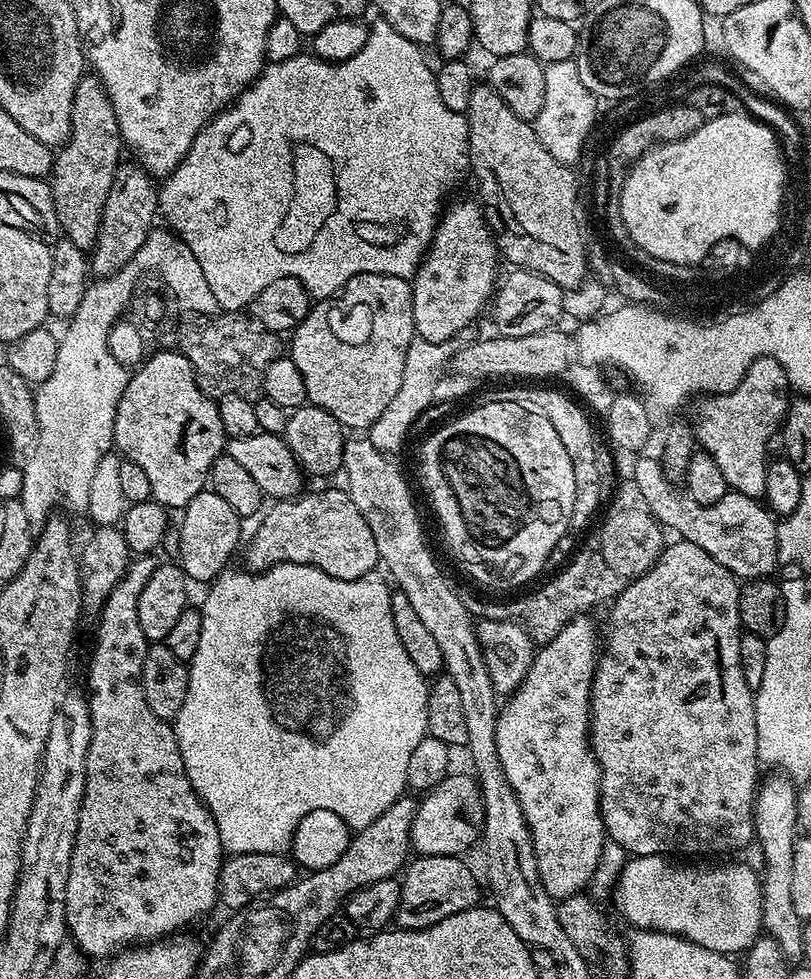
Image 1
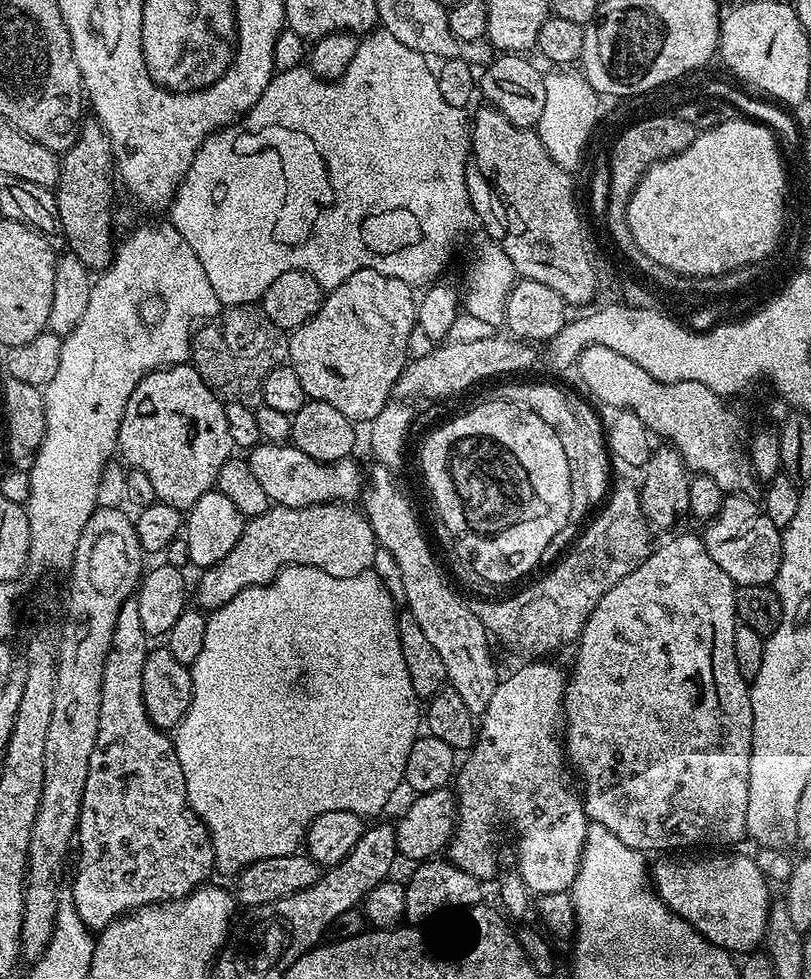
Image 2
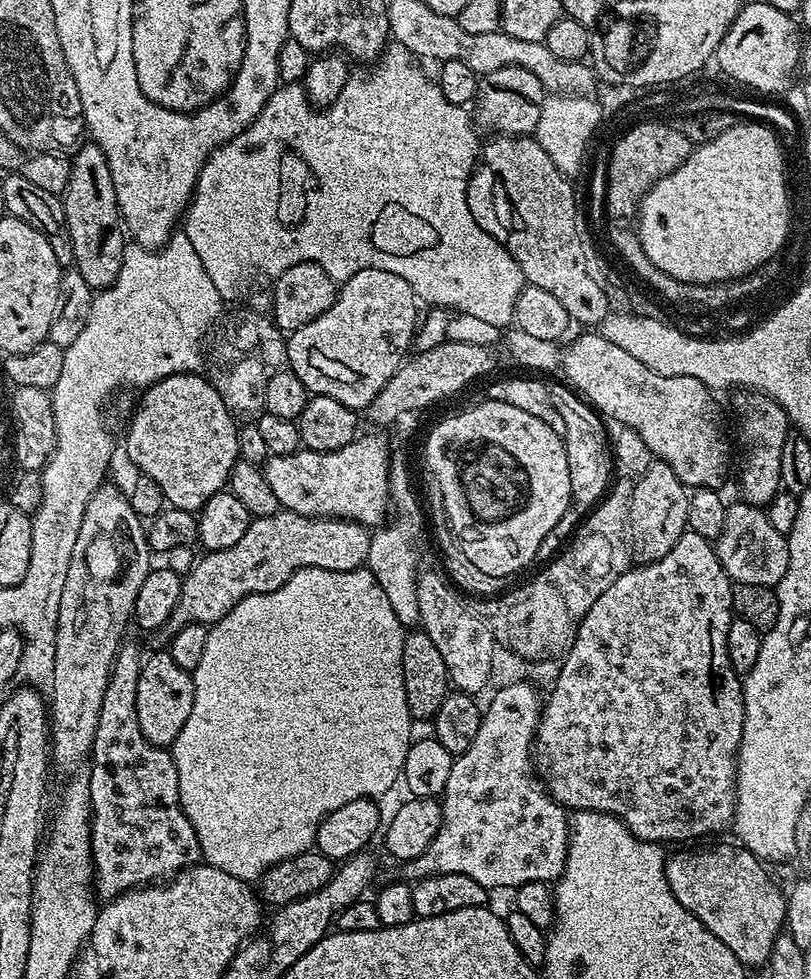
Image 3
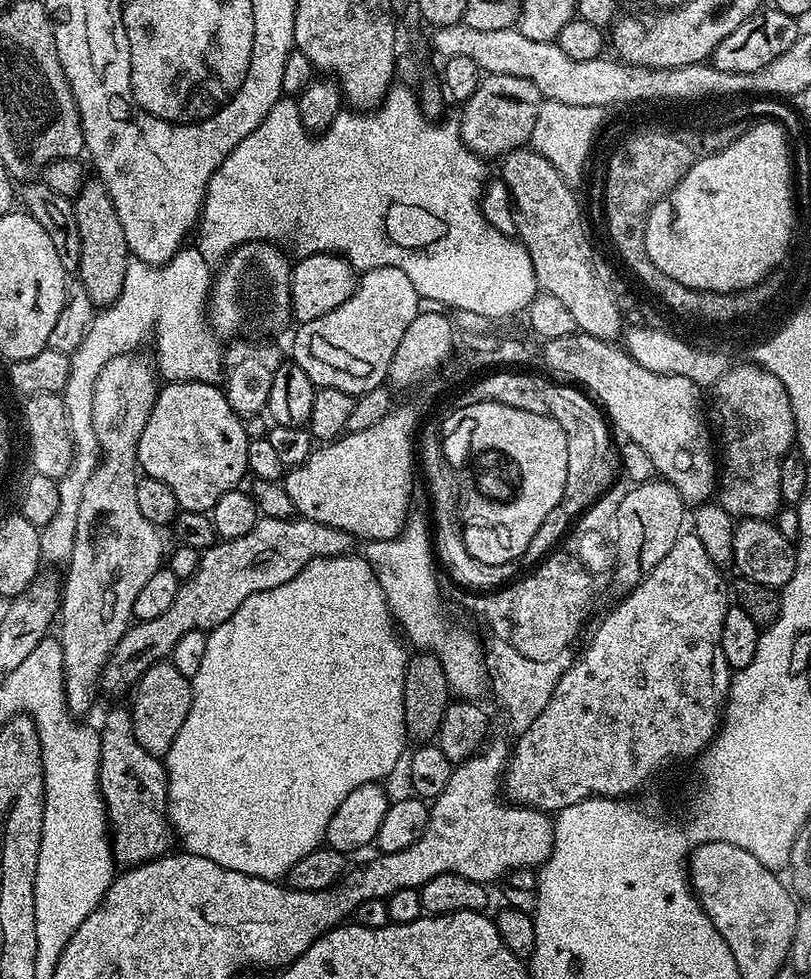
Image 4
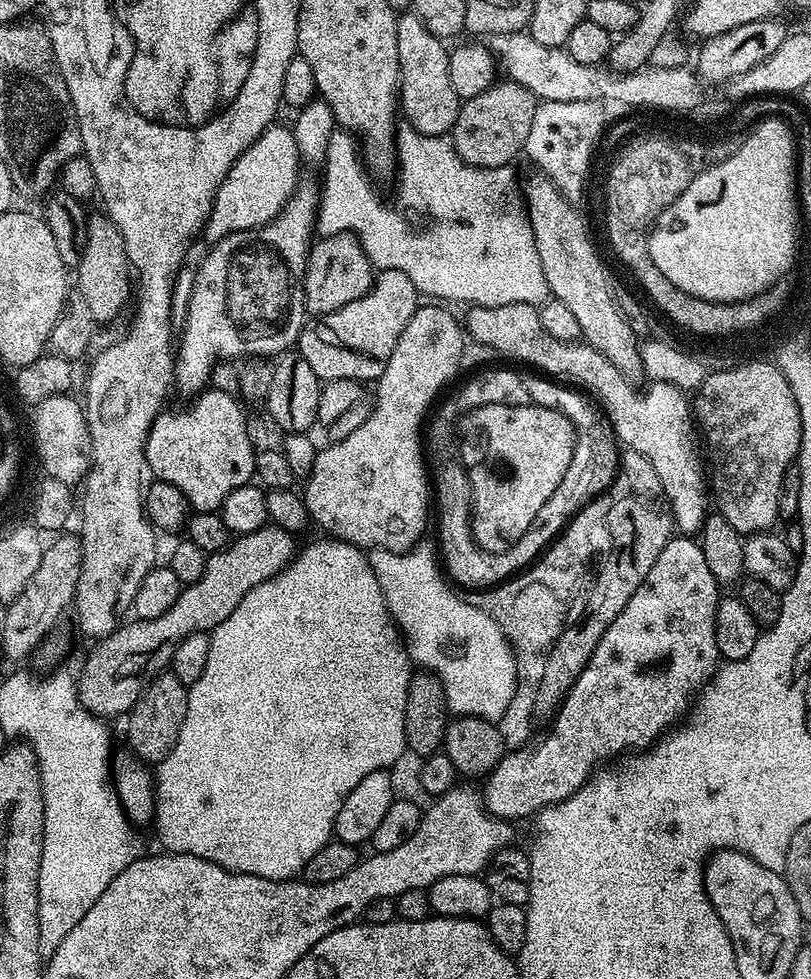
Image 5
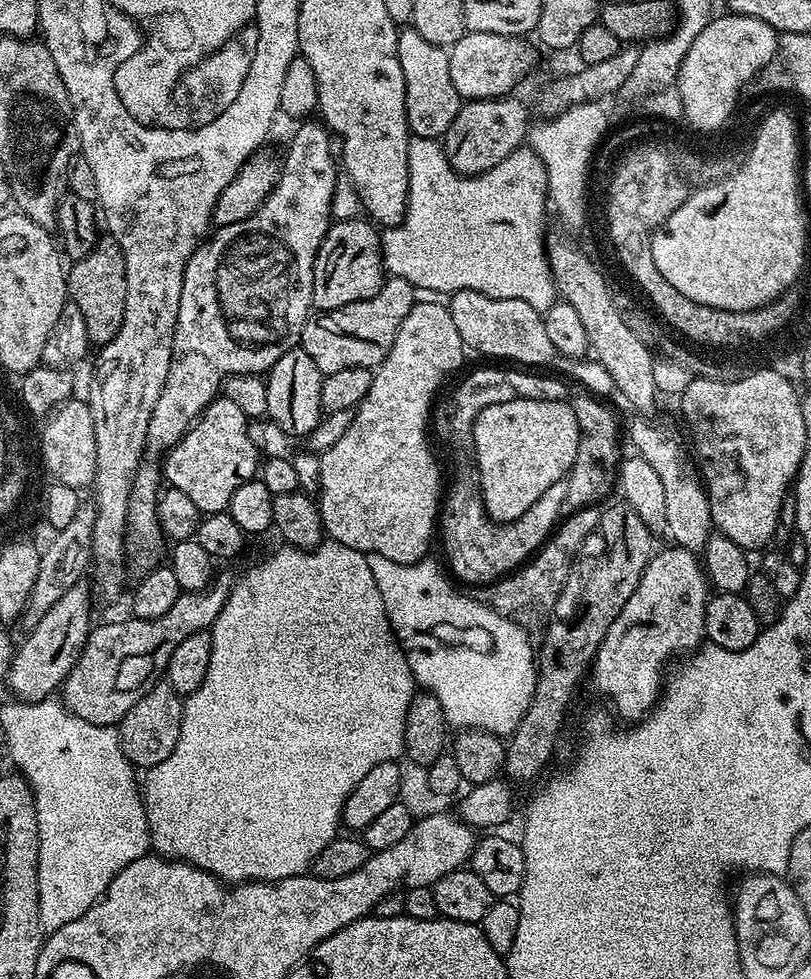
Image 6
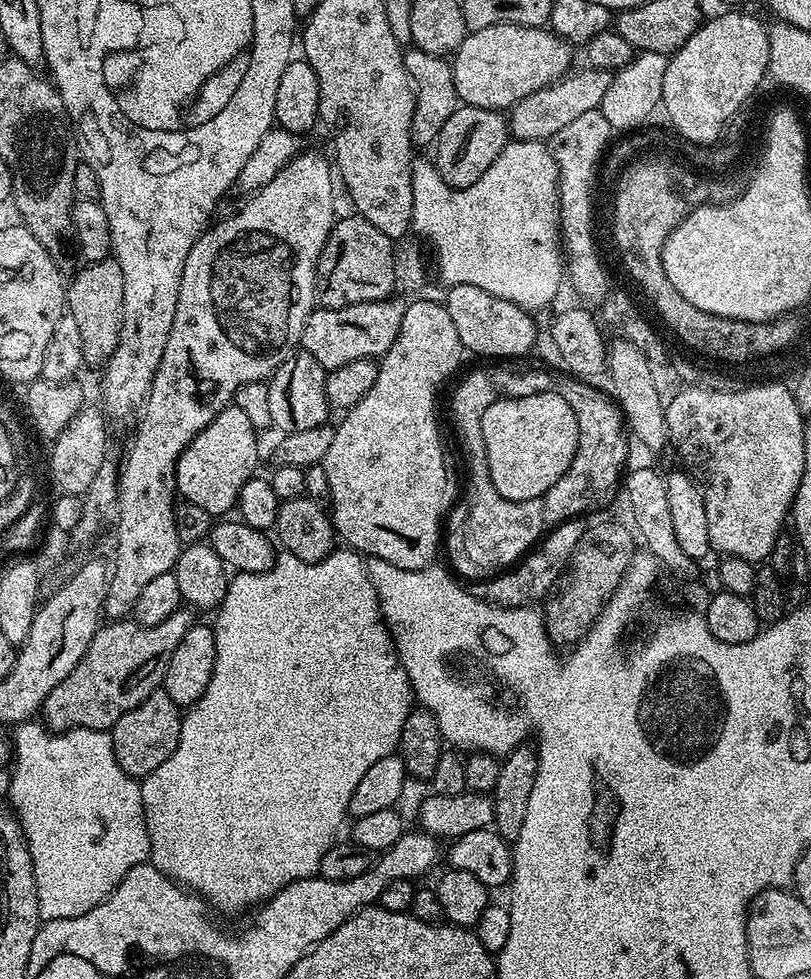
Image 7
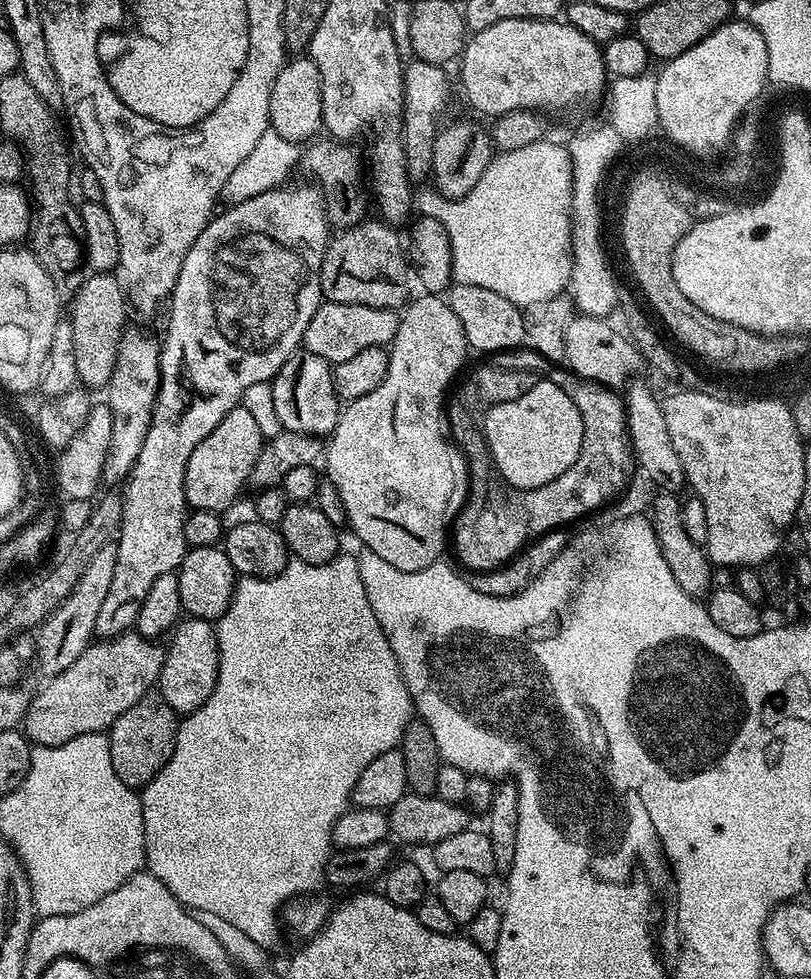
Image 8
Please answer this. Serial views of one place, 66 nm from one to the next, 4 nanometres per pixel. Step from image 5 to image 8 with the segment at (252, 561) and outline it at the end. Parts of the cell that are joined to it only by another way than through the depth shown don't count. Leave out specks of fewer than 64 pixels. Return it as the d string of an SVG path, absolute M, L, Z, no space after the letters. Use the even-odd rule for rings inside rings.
M134 630L90 643L75 662L31 697L22 723L24 735L33 745L49 748L86 734L107 733L134 702L157 687L164 654L165 649L157 641L147 640Z

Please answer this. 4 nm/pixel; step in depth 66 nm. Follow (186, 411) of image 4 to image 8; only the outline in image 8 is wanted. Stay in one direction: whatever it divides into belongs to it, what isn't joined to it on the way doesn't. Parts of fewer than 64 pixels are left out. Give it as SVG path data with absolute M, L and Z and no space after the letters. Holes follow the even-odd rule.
M238 406L194 446L190 462L186 462L184 475L184 498L189 509L210 510L223 513L240 496L248 484L248 475L256 469L258 454L262 450L265 436L254 422L253 415Z

